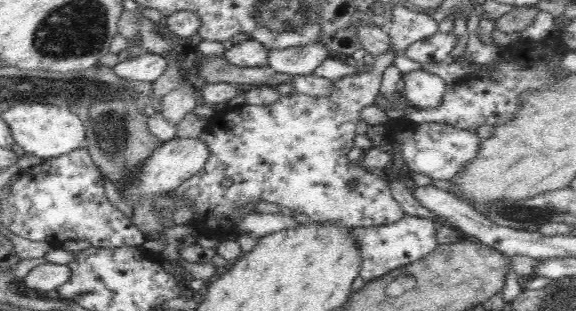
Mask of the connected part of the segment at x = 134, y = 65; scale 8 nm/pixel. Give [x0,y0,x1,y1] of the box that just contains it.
[112,53,167,82]

